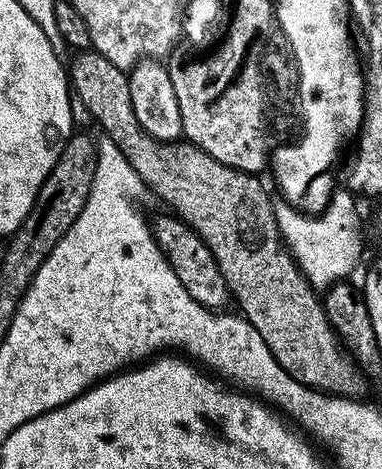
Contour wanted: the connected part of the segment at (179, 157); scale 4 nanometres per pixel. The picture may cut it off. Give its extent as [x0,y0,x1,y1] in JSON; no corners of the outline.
[68,52,362,399]

